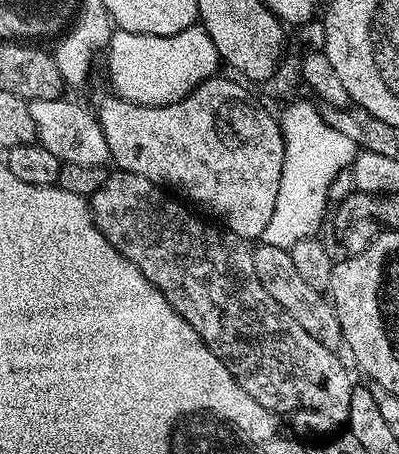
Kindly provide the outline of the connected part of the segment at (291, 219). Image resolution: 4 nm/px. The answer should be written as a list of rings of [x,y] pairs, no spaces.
[[[296,99],[289,101],[291,104],[283,110],[282,116],[280,112],[284,138],[284,170],[280,174],[280,194],[276,194],[276,210],[260,237],[261,243],[287,250],[296,242],[317,233],[322,219],[325,216],[327,219],[328,216],[326,199],[330,196],[334,179],[351,167],[360,151],[352,138],[340,134],[340,130],[333,128],[325,115],[318,113],[319,105],[313,99]]]

